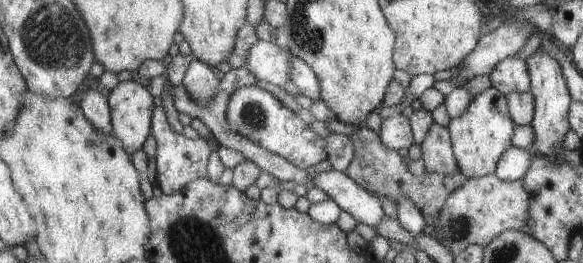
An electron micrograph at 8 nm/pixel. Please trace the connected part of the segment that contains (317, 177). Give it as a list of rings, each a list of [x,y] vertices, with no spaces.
[[[309,172],[311,188],[319,188],[337,204],[340,210],[350,214],[357,223],[369,225],[374,229],[383,218],[383,208],[379,197],[355,184],[344,172]]]

